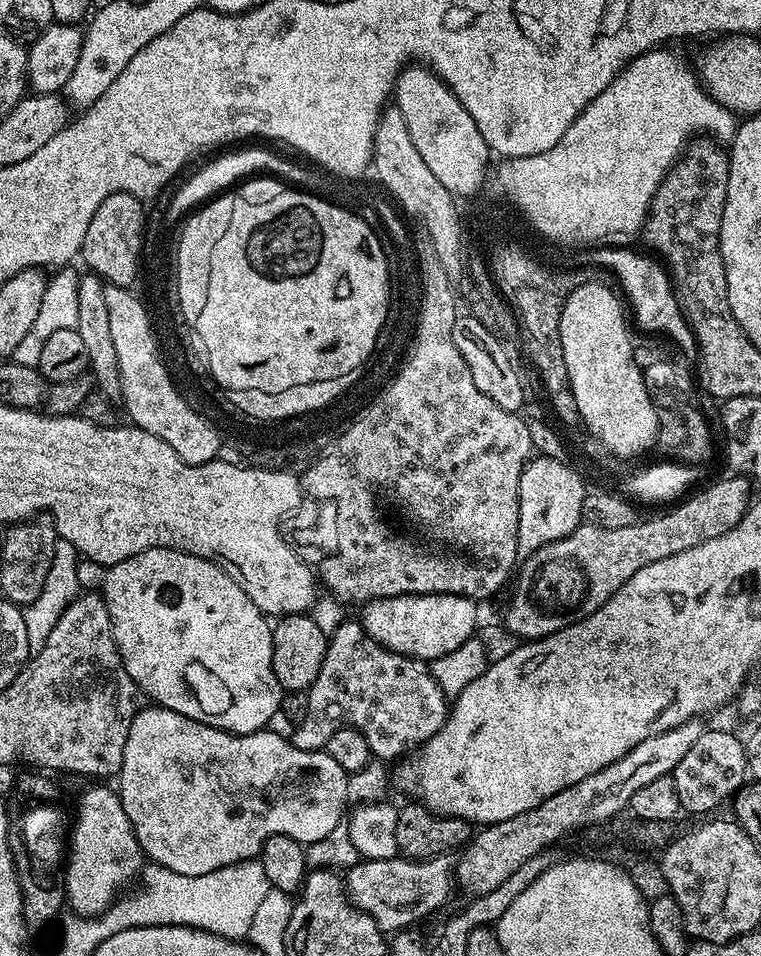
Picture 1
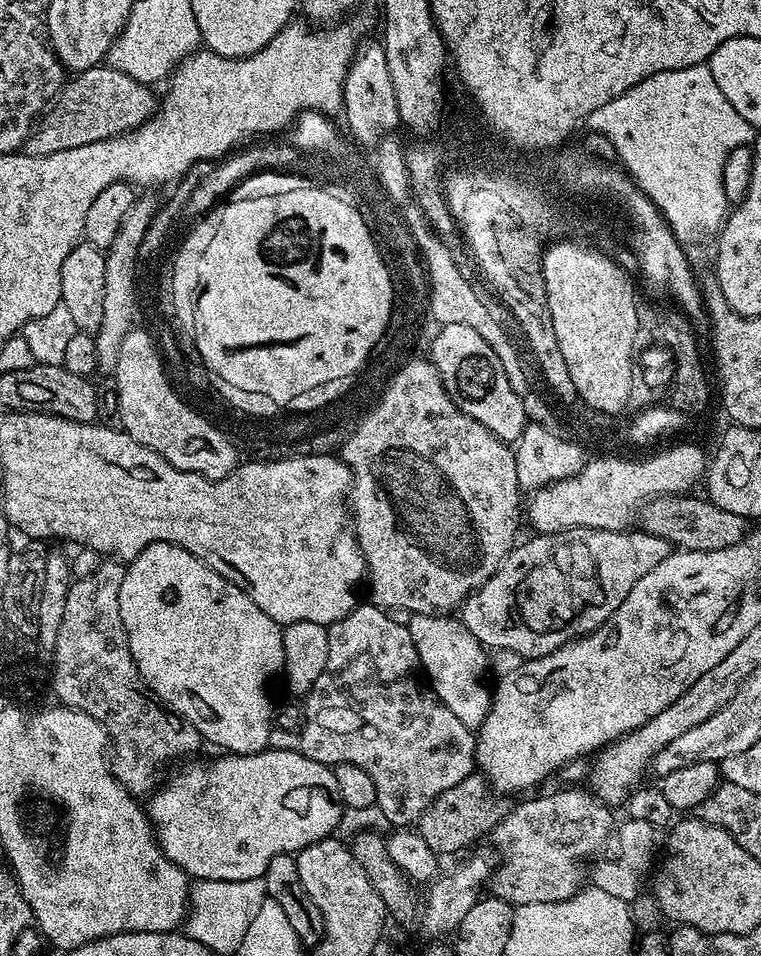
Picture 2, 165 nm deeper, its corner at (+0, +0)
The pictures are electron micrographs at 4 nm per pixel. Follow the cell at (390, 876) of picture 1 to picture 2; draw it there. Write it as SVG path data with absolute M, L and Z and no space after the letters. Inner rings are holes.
M568 786L565 792L552 792L549 796L536 796L533 800L524 800L520 805L509 807L508 813L502 818L502 822L498 822L498 826L492 833L490 833L490 841L492 840L491 847L498 853L498 867L495 872L492 873L492 879L490 881L491 895L502 898L507 904L513 905L516 908L522 906L530 906L531 904L541 904L542 902L560 902L566 898L570 898L574 893L579 892L582 887L582 881L585 879L586 872L583 872L580 867L583 866L584 860L591 858L595 852L600 852L604 848L604 843L609 843L610 837L614 832L614 824L612 826L612 812L613 809L609 805L600 803L600 800L591 791L585 790L583 792L580 786Z

